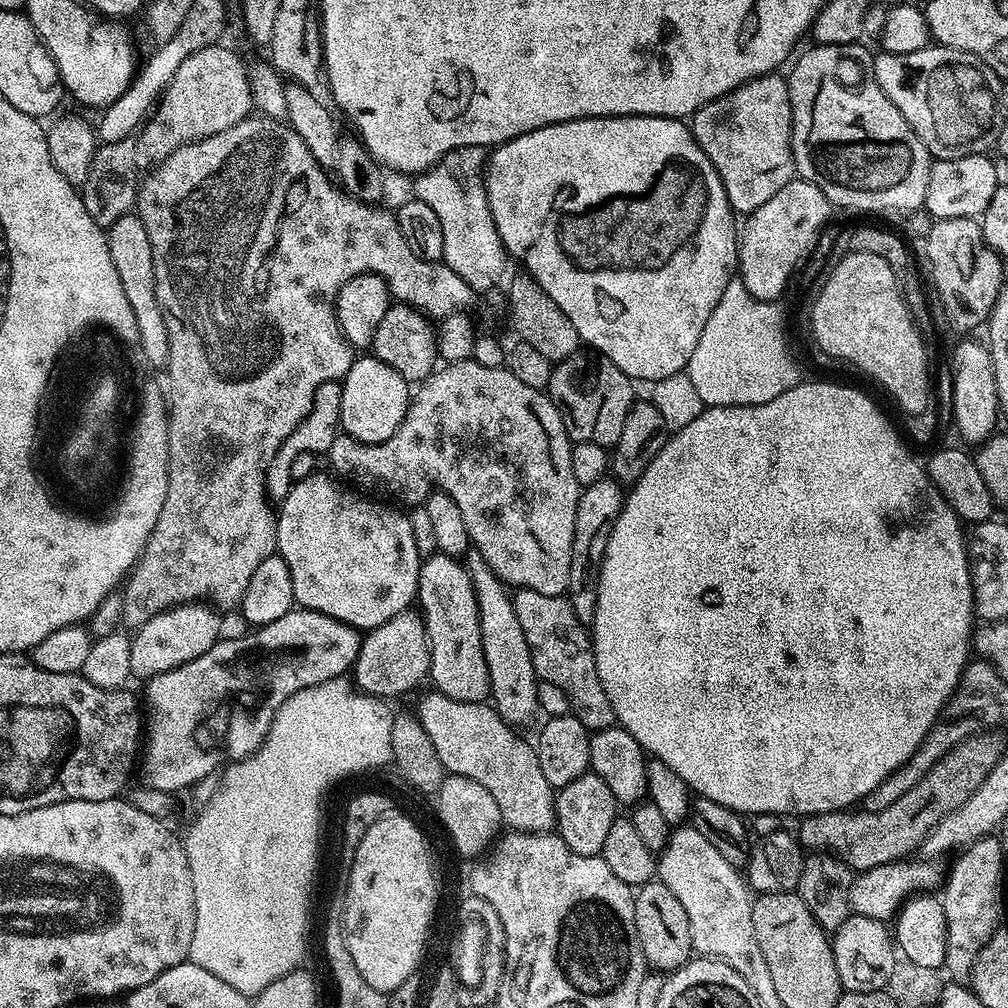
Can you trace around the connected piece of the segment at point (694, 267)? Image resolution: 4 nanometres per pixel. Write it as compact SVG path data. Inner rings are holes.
M590 116L527 132L499 145L493 152L487 157L484 184L494 224L509 257L513 261L521 260L528 267L525 268L527 275L534 277L538 286L558 302L581 341L618 366L633 382L655 382L681 375L738 264L738 224L732 221L734 213L728 204L726 190L710 158L706 158L693 138L691 127L683 119L671 120L668 116Z

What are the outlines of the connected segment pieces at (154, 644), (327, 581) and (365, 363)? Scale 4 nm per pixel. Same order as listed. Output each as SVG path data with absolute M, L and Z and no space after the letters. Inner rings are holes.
M204 602L178 604L139 625L131 637L130 670L133 677L149 678L193 662L220 639L221 613Z
M313 474L307 476L305 480L298 480L293 483L289 493L278 504L278 515L276 518L276 552L286 562L290 570L290 578L294 586L294 601L301 608L308 608L310 611L320 611L322 614L329 615L330 618L341 620L357 630L369 630L382 626L388 619L394 618L399 612L409 611L413 607L414 601L418 596L418 578L420 577L420 566L422 557L418 546L414 546L414 530L410 530L410 522L403 511L389 506L376 498L369 498L343 483L337 482L331 475L320 476Z
M371 354L353 359L350 370L342 381L342 410L340 411L340 427L347 435L363 444L386 442L402 426L402 418L408 409L410 399L409 381L398 374L386 362Z

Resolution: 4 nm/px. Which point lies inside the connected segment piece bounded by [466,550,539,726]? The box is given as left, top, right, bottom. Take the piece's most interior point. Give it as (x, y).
(514, 682)

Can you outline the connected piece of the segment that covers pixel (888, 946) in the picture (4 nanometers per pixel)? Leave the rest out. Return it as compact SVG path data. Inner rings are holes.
M851 914L834 932L831 941L834 966L838 966L838 978L843 991L878 992L887 989L891 971L898 961L898 949L885 921Z

